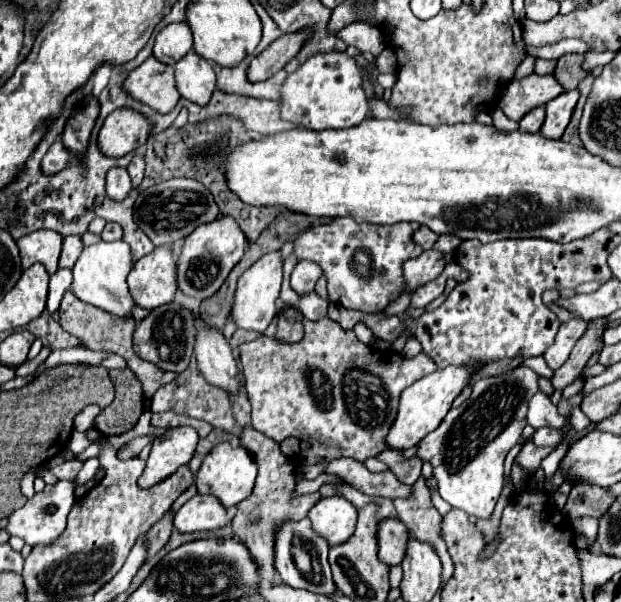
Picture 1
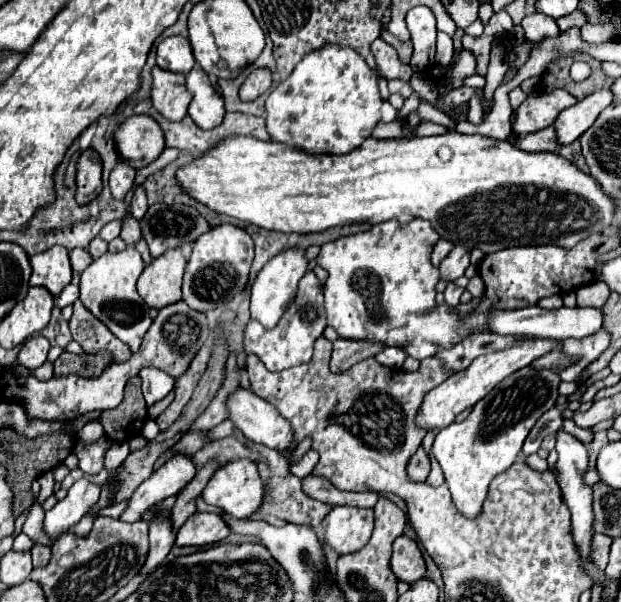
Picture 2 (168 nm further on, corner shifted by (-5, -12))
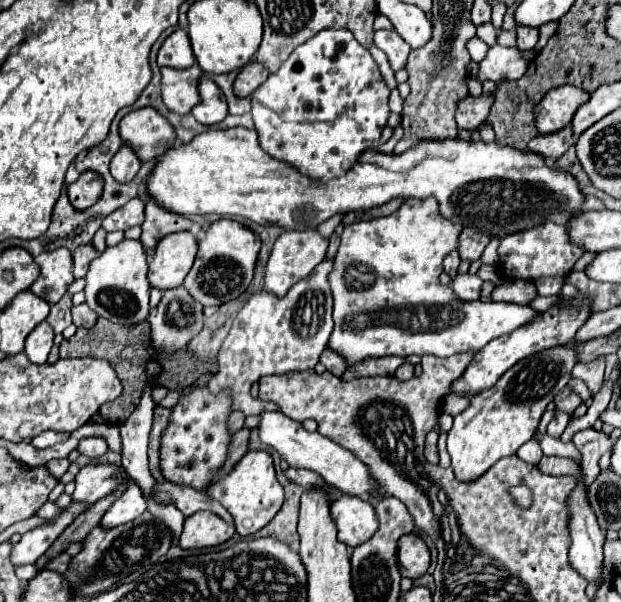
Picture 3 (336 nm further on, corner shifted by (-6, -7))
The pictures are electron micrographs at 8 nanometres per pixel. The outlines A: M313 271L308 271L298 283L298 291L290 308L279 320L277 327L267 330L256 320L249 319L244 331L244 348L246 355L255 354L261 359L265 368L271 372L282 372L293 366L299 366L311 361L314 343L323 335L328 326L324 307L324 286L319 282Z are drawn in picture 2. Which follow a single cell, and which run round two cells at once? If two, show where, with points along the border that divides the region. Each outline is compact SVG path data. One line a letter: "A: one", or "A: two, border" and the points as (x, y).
A: one

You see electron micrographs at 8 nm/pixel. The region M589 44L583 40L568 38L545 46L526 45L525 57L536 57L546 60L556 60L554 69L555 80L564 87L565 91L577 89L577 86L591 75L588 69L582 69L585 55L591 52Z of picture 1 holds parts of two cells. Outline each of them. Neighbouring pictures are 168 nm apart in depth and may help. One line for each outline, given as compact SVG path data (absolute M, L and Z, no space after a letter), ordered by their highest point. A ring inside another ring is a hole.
M568 38L545 46L526 45L524 53L525 57L532 56L536 57L536 59L558 60L558 58L566 54L579 53L586 55L591 50L589 44L585 44L583 40Z
M579 53L566 54L556 60L553 76L564 87L565 91L577 89L577 86L588 75L591 75L591 71L582 69L581 65L584 61L585 55Z

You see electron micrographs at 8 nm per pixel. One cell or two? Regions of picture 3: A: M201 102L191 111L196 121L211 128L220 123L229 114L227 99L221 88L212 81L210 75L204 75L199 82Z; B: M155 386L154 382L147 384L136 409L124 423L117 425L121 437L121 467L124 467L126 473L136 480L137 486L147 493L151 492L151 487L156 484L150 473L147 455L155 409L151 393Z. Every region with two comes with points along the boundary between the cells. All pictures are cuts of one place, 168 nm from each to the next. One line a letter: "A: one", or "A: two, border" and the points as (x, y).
A: one
B: one

